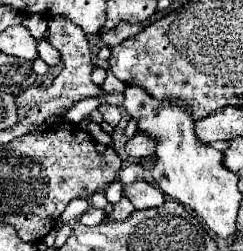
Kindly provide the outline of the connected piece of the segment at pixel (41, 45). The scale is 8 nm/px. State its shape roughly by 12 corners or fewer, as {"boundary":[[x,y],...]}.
{"boundary":[[36,39],[40,57],[48,65],[60,63],[58,53],[46,39]]}

